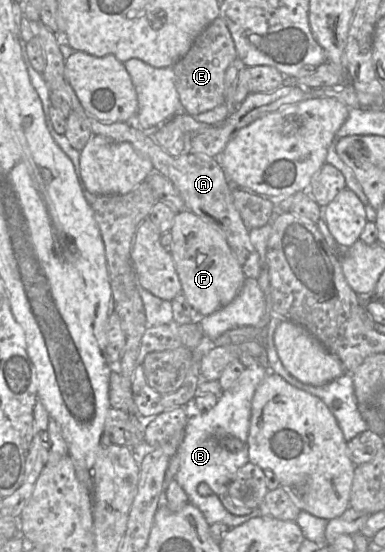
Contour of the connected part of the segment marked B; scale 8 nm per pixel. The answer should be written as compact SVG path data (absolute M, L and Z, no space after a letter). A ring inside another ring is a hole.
M250 366L243 370L241 375L238 377L236 382L226 391L223 391L218 396L218 401L216 405L207 413L191 413L189 411L189 416L184 427L183 437L180 444L180 447L174 457L171 459L177 459L178 464L180 462L180 468L174 476L174 480L181 486L188 496L189 503L197 507L206 521L211 525L213 523L224 523L225 525L233 528L235 526L241 525L244 522L250 520L251 518L260 516L258 509L253 510L247 515L237 516L230 513L222 504L221 496L225 495L228 492L227 485L237 472L239 468L244 466L248 461L248 432L251 416L251 403L252 398L255 393L256 388L264 379L264 377L269 372L268 368L264 366ZM214 434L230 434L239 439L242 443L242 447L237 452L230 452L226 448L222 447L217 442L217 437L214 437ZM201 483L206 483L210 488L209 495L199 494L197 491L198 486Z

